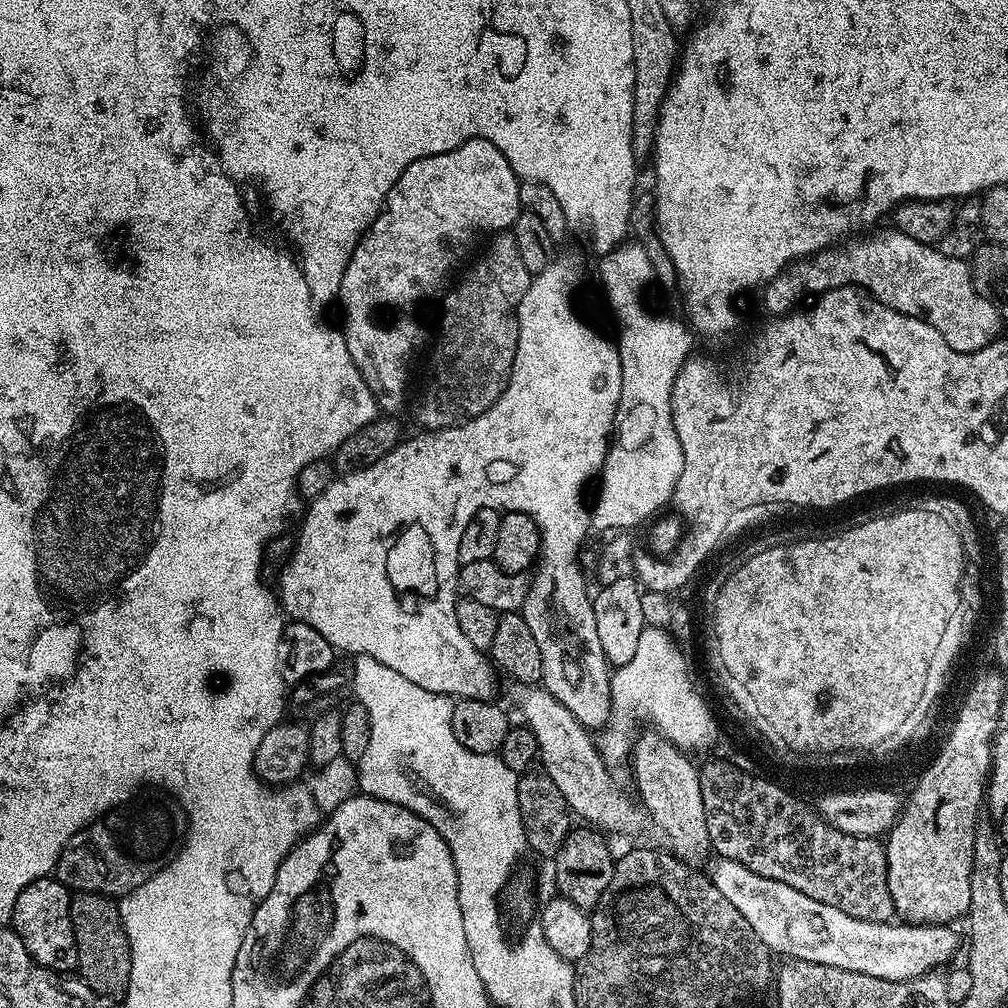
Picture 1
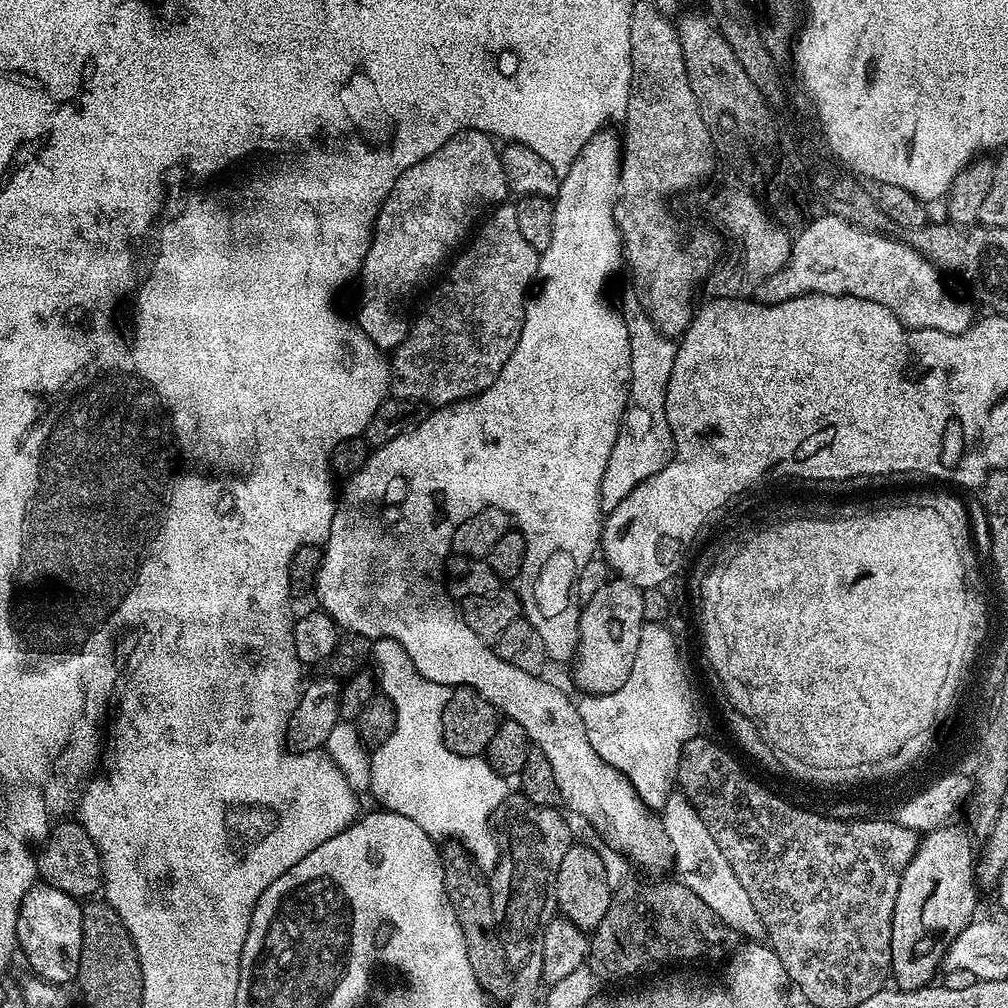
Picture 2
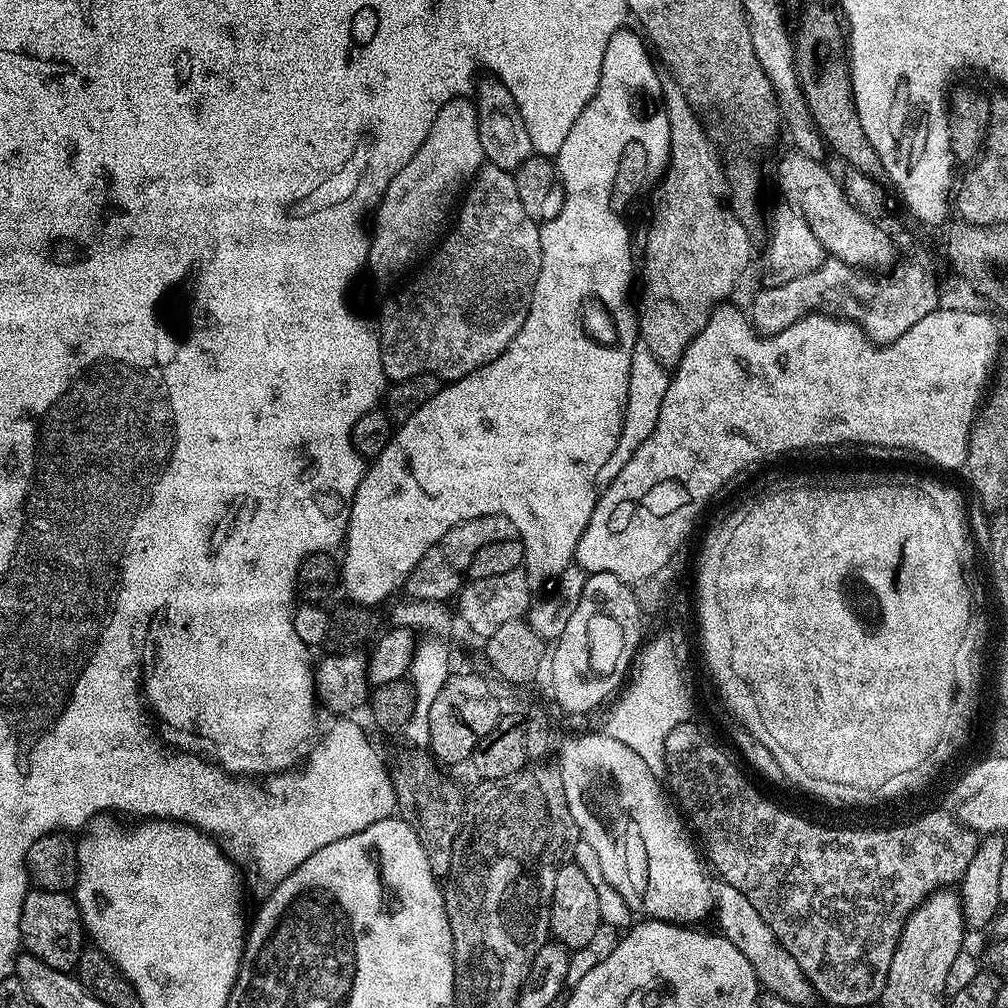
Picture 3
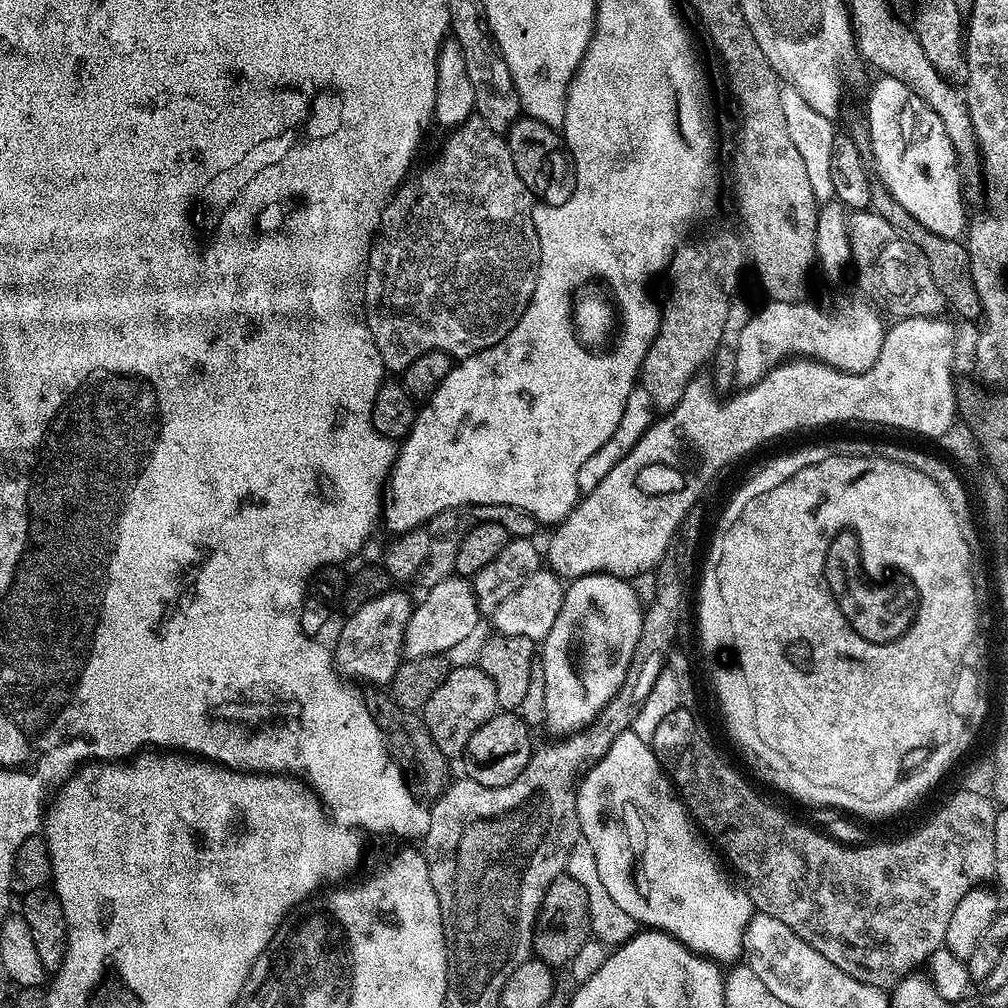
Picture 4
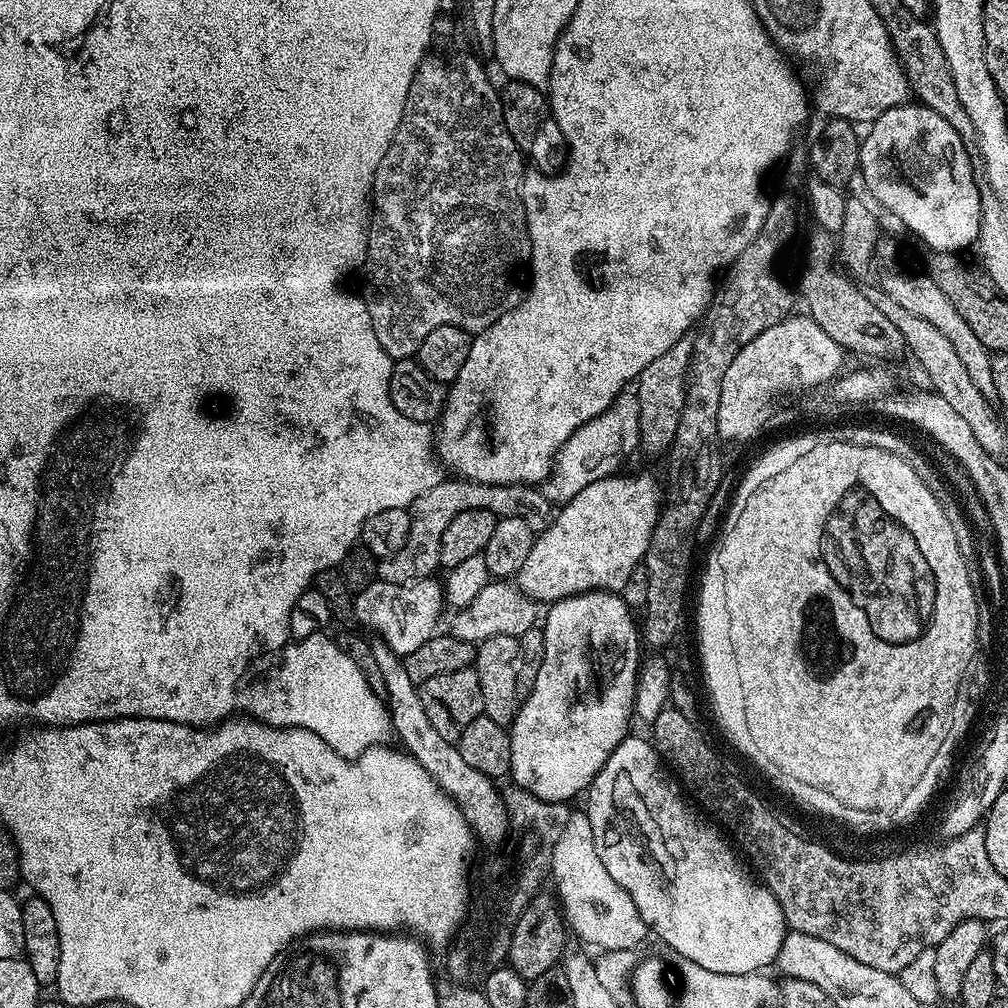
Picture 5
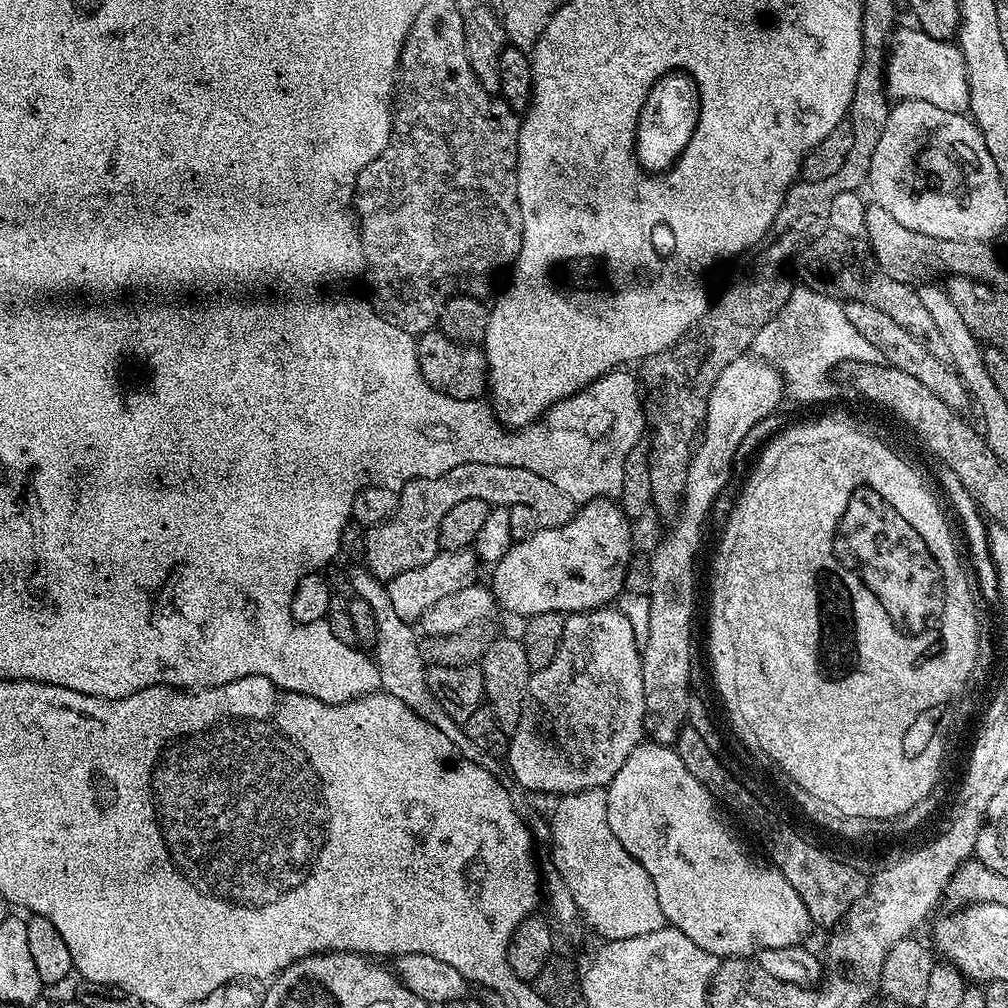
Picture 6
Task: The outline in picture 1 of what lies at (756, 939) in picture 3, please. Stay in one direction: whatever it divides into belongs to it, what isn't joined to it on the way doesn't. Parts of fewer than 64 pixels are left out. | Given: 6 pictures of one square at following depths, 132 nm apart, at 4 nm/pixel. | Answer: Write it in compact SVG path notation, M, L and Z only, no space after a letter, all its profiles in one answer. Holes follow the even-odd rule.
M655 730L647 731L641 731L635 737L630 757L632 772L636 775L636 788L640 791L641 801L639 800L639 803L642 805L642 808L642 803L644 803L644 808L652 815L653 822L664 831L665 838L672 843L670 848L673 853L679 854L684 858L692 858L688 856L696 855L709 855L710 845L708 842L708 831L706 830L706 814L702 806L702 786L700 785L700 773L697 765L692 765L684 757L687 755L677 748L675 744L671 744L661 732Z

